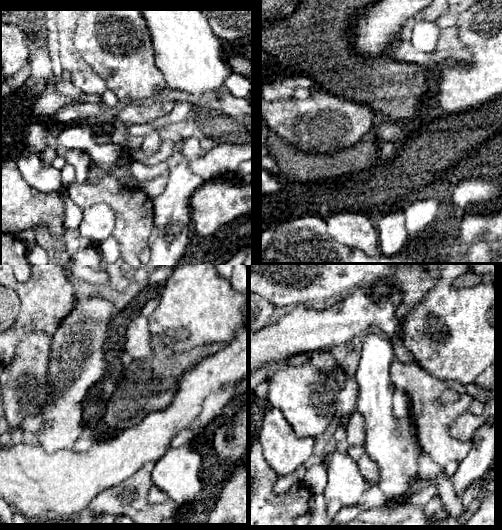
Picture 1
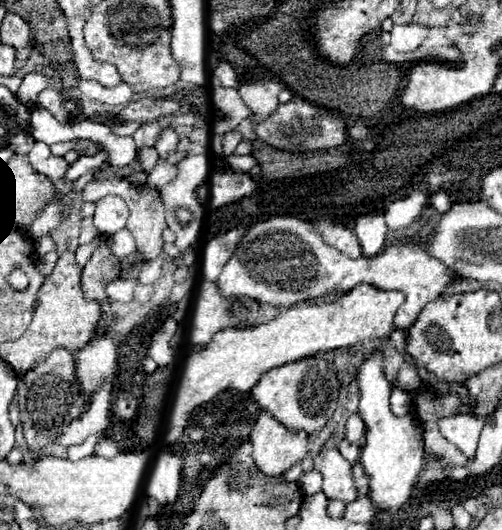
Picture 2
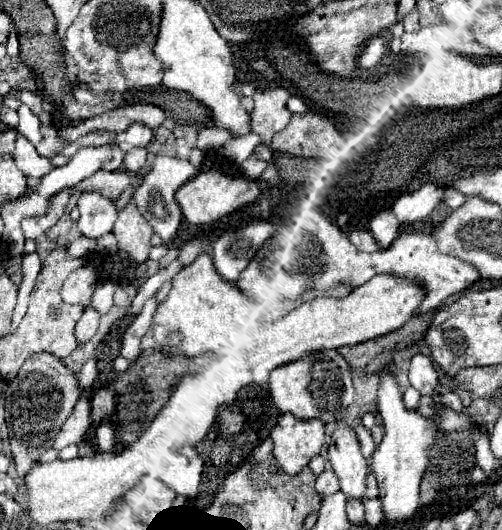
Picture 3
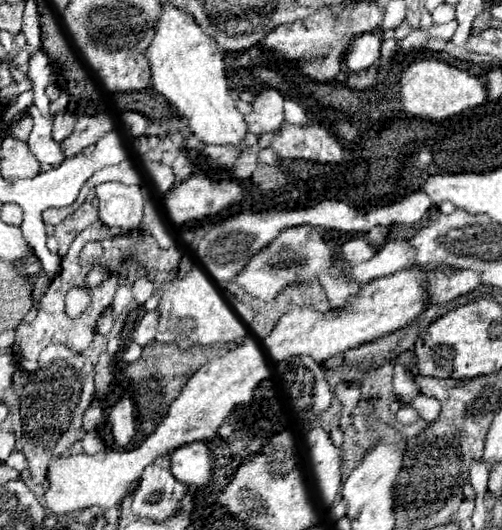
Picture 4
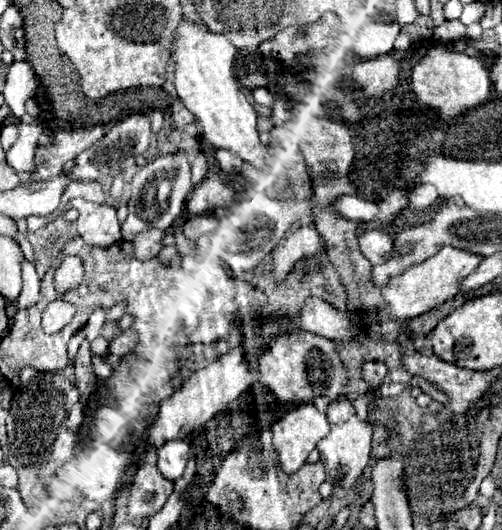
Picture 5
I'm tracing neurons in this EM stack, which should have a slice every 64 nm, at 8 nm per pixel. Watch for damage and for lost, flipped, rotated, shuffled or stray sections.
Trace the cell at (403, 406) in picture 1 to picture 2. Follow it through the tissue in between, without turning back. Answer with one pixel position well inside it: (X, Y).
(401, 404)

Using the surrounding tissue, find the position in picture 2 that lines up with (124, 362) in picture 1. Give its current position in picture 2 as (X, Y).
(151, 372)

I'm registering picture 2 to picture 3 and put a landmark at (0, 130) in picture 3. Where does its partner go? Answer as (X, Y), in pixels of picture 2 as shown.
(13, 127)

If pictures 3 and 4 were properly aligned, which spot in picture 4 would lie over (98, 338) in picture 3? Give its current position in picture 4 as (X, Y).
(118, 326)

